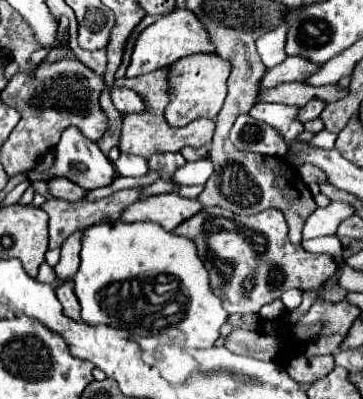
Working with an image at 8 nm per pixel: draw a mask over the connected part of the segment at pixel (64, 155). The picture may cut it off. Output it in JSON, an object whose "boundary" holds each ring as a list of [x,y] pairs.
{"boundary":[[[71,127],[63,133],[59,145],[57,145],[57,159],[53,163],[51,169],[47,171],[32,170],[28,175],[29,181],[49,181],[49,179],[55,179],[55,177],[65,177],[69,181],[73,181],[75,185],[83,187],[85,191],[93,191],[93,189],[99,189],[99,187],[105,187],[105,185],[111,185],[115,181],[115,169],[111,165],[111,161],[101,153],[101,149],[97,147],[97,143],[91,143],[79,129]]]}

